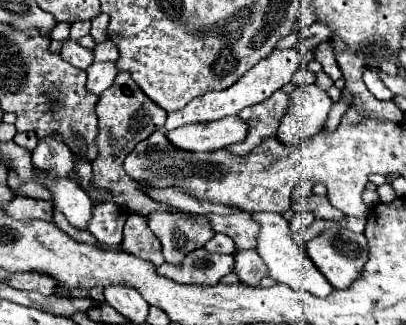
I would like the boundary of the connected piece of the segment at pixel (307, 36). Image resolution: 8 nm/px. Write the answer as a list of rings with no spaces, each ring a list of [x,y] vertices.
[[[314,21],[310,27],[302,29],[302,41],[298,45],[298,49],[302,53],[318,47],[322,41],[328,41],[330,37],[330,27],[326,23],[320,23],[320,21]]]

